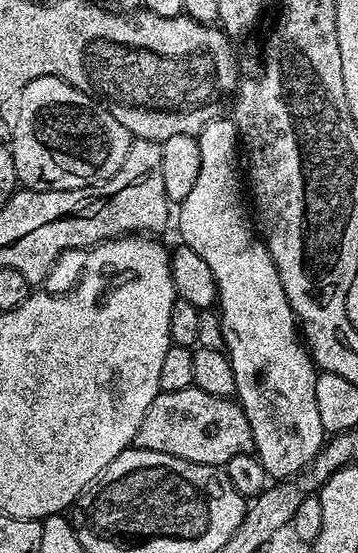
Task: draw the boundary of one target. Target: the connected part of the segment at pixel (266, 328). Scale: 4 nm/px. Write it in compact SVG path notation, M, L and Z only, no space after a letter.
M218 117L198 132L196 140L199 145L199 176L191 193L187 193L187 197L179 205L178 211L181 212L178 215L176 212L175 227L177 223L181 230L180 242L195 249L195 253L199 253L203 261L207 261L217 283L215 303L218 308L221 306L219 332L224 350L231 361L231 369L235 369L236 398L251 425L253 451L263 465L266 476L285 481L302 474L321 452L327 439L323 421L319 421L319 408L315 405L315 381L319 371L310 359L304 342L299 341L299 327L293 318L287 293L283 293L275 261L271 261L271 253L265 248L265 240L255 230L254 220L247 210L243 177L242 174L241 177L239 175L241 153L237 127L230 118Z

